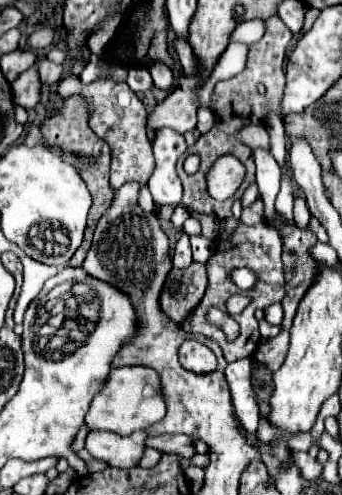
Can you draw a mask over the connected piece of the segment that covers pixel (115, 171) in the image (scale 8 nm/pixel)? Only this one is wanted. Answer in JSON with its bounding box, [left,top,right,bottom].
[55,76,155,190]

